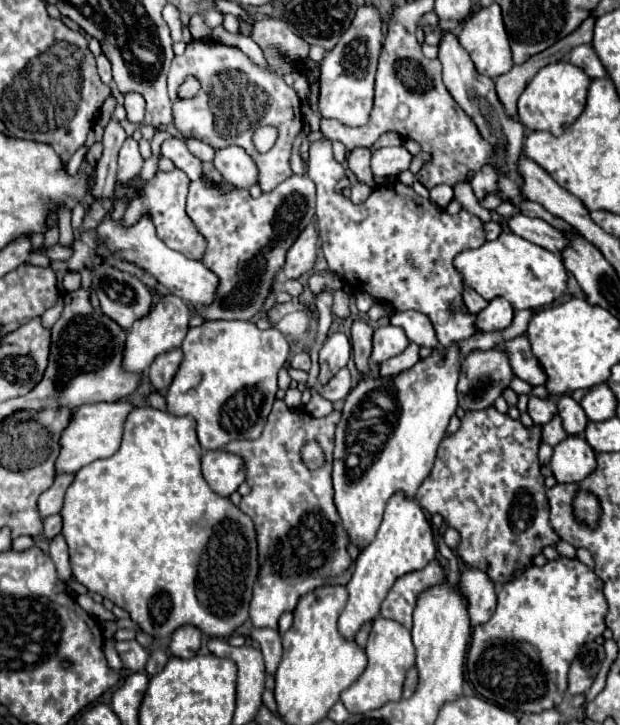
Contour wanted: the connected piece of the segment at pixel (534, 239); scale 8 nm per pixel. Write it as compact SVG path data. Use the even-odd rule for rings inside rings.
M513 215L507 221L507 227L523 237L523 239L529 239L531 243L539 245L539 247L545 247L553 253L561 253L563 247L569 245L569 241L565 239L563 233L559 233L555 227L551 227L549 223L545 223L543 219L533 219L533 217L525 217L525 215Z

